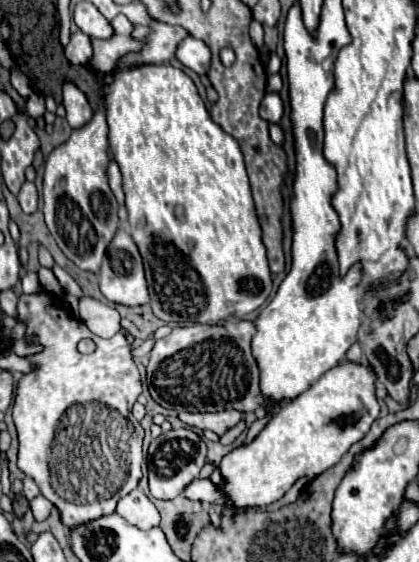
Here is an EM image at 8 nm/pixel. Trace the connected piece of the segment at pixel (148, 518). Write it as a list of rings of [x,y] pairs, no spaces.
[[[142,489],[130,491],[126,497],[118,501],[116,513],[122,515],[128,523],[136,525],[138,529],[152,529],[160,523],[160,513],[154,503],[144,495]]]

